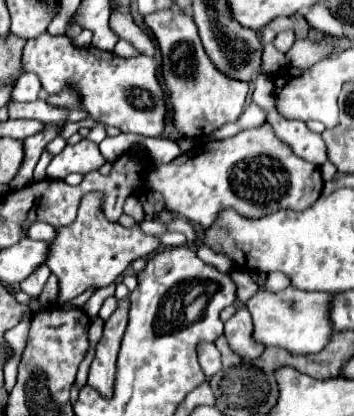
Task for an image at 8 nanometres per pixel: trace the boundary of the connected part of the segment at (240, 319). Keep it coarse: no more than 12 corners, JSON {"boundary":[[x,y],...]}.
{"boundary":[[247,308],[225,322],[231,350],[247,360],[263,354]]}

